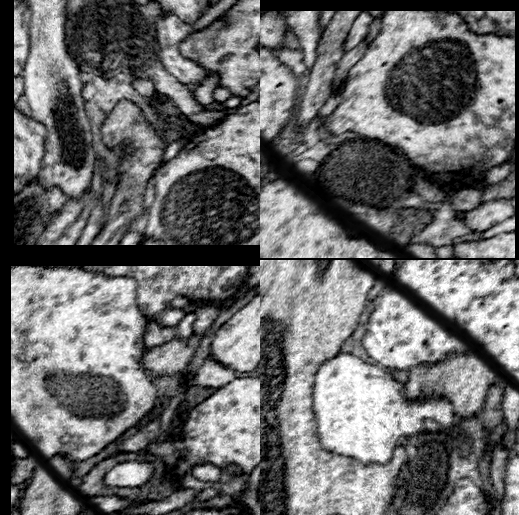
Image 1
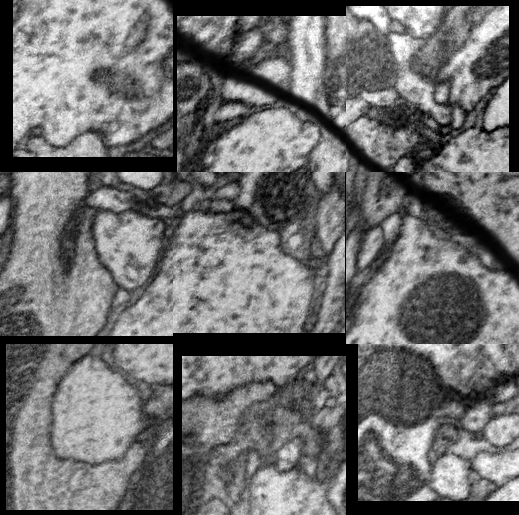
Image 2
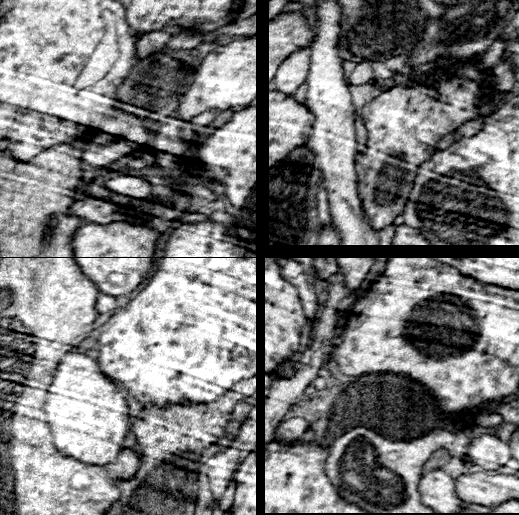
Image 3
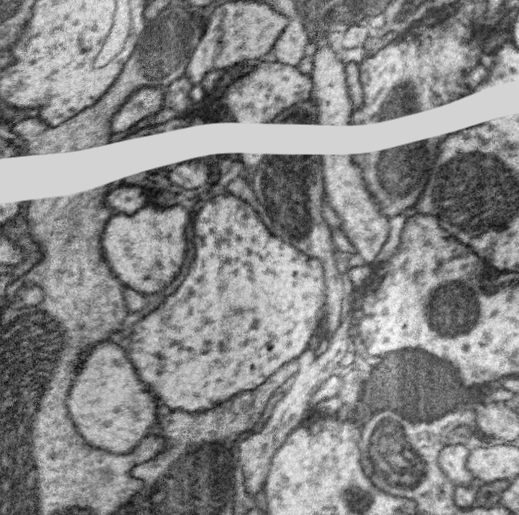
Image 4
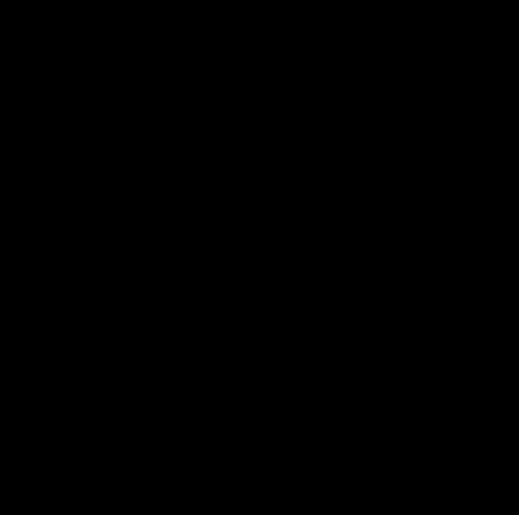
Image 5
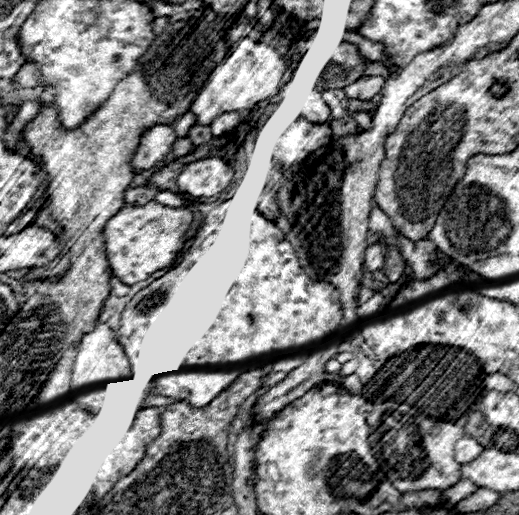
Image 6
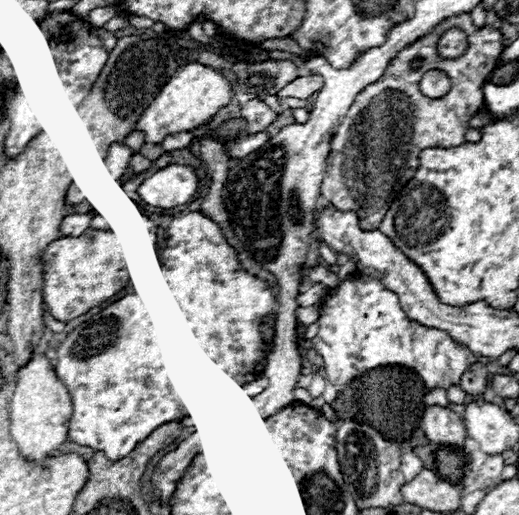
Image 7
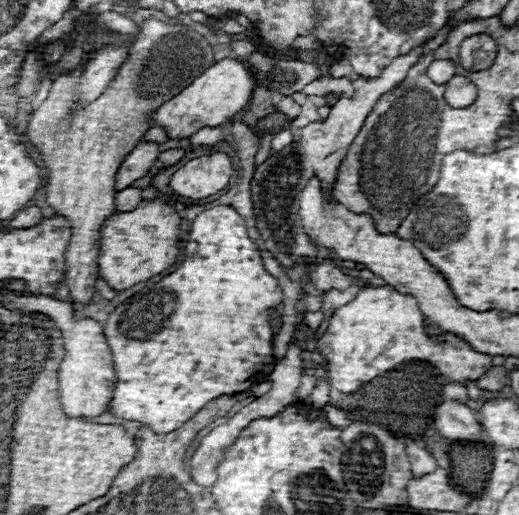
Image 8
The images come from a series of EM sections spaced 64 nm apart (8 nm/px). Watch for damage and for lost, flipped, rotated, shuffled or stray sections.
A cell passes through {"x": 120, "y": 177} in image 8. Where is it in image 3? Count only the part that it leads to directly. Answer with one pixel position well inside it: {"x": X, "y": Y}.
{"x": 21, "y": 91}

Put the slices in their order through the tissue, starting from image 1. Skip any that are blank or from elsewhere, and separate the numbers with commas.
1, 2, 3, 4, 6, 7, 8

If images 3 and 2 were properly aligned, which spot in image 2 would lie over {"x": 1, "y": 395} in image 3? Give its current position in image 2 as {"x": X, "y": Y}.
{"x": 10, "y": 394}

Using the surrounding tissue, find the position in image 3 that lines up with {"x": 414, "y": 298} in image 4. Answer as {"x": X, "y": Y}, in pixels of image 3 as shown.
{"x": 397, "y": 319}

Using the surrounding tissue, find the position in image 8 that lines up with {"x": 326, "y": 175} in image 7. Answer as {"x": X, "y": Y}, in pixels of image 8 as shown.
{"x": 342, "y": 180}

